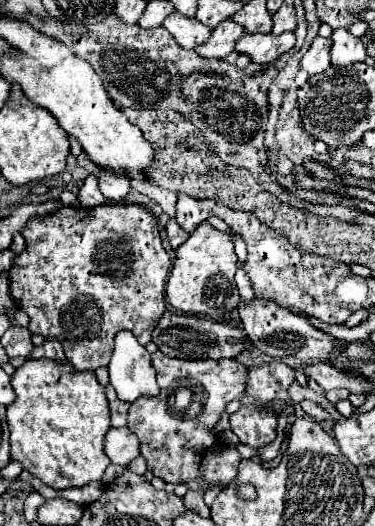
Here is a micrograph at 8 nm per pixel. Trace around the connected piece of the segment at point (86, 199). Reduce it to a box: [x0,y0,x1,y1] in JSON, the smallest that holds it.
[77,174,107,206]

